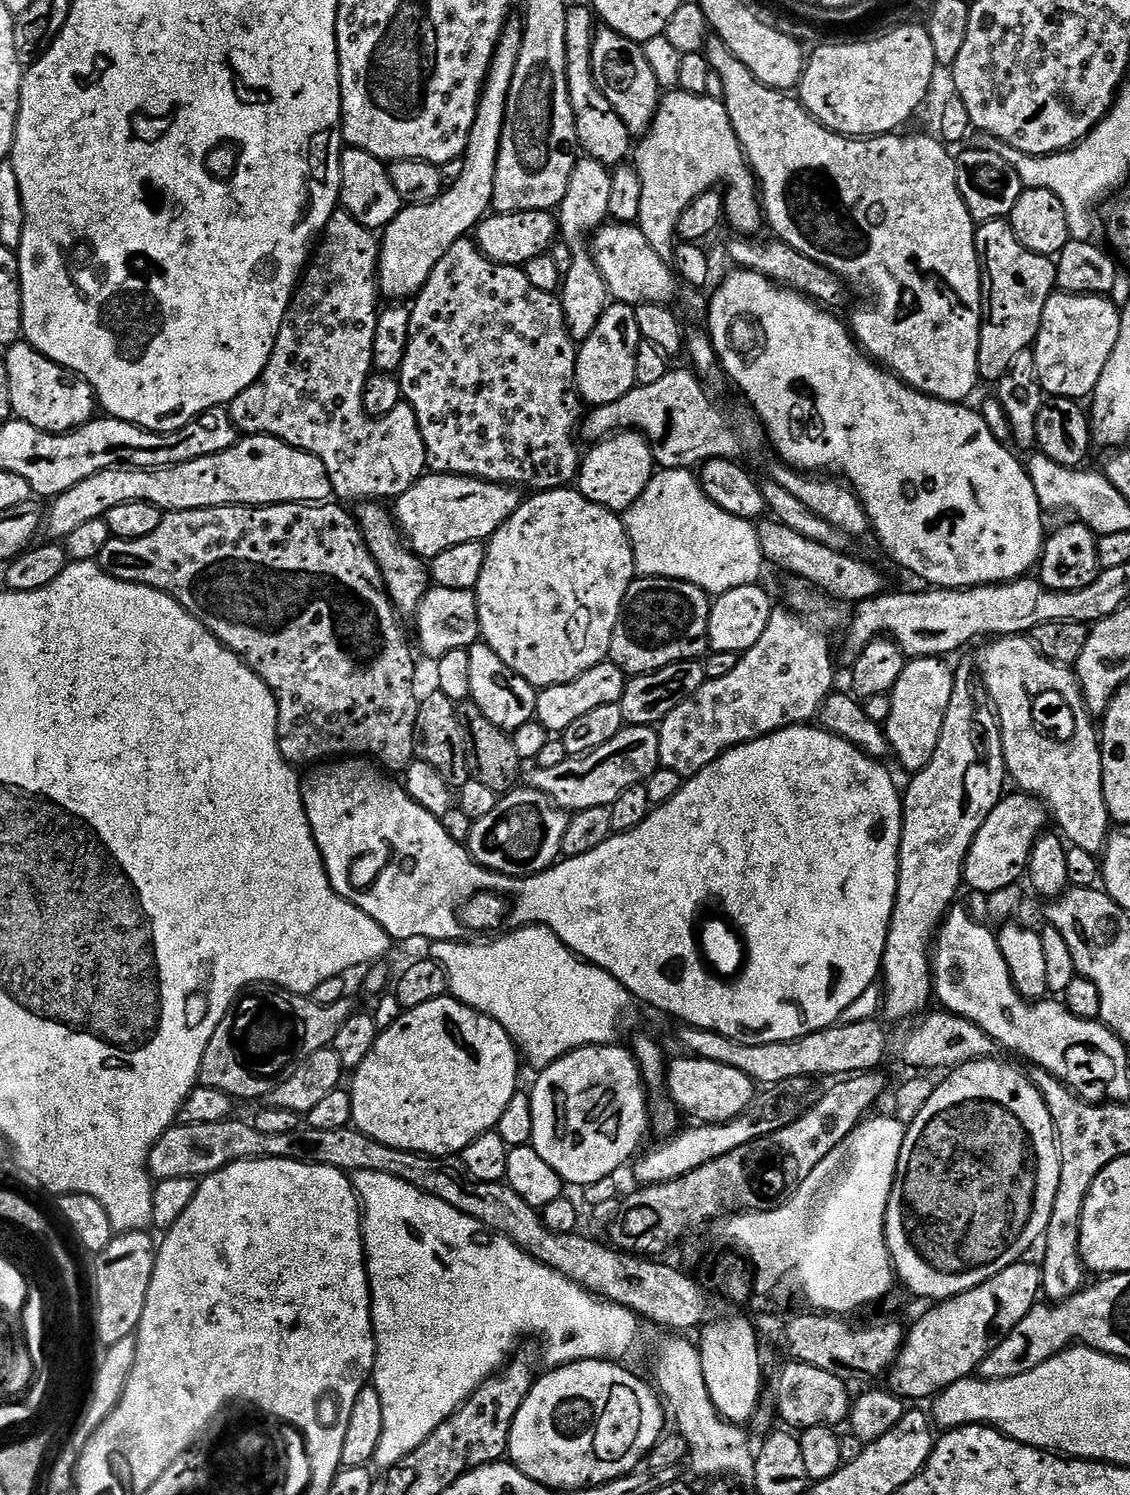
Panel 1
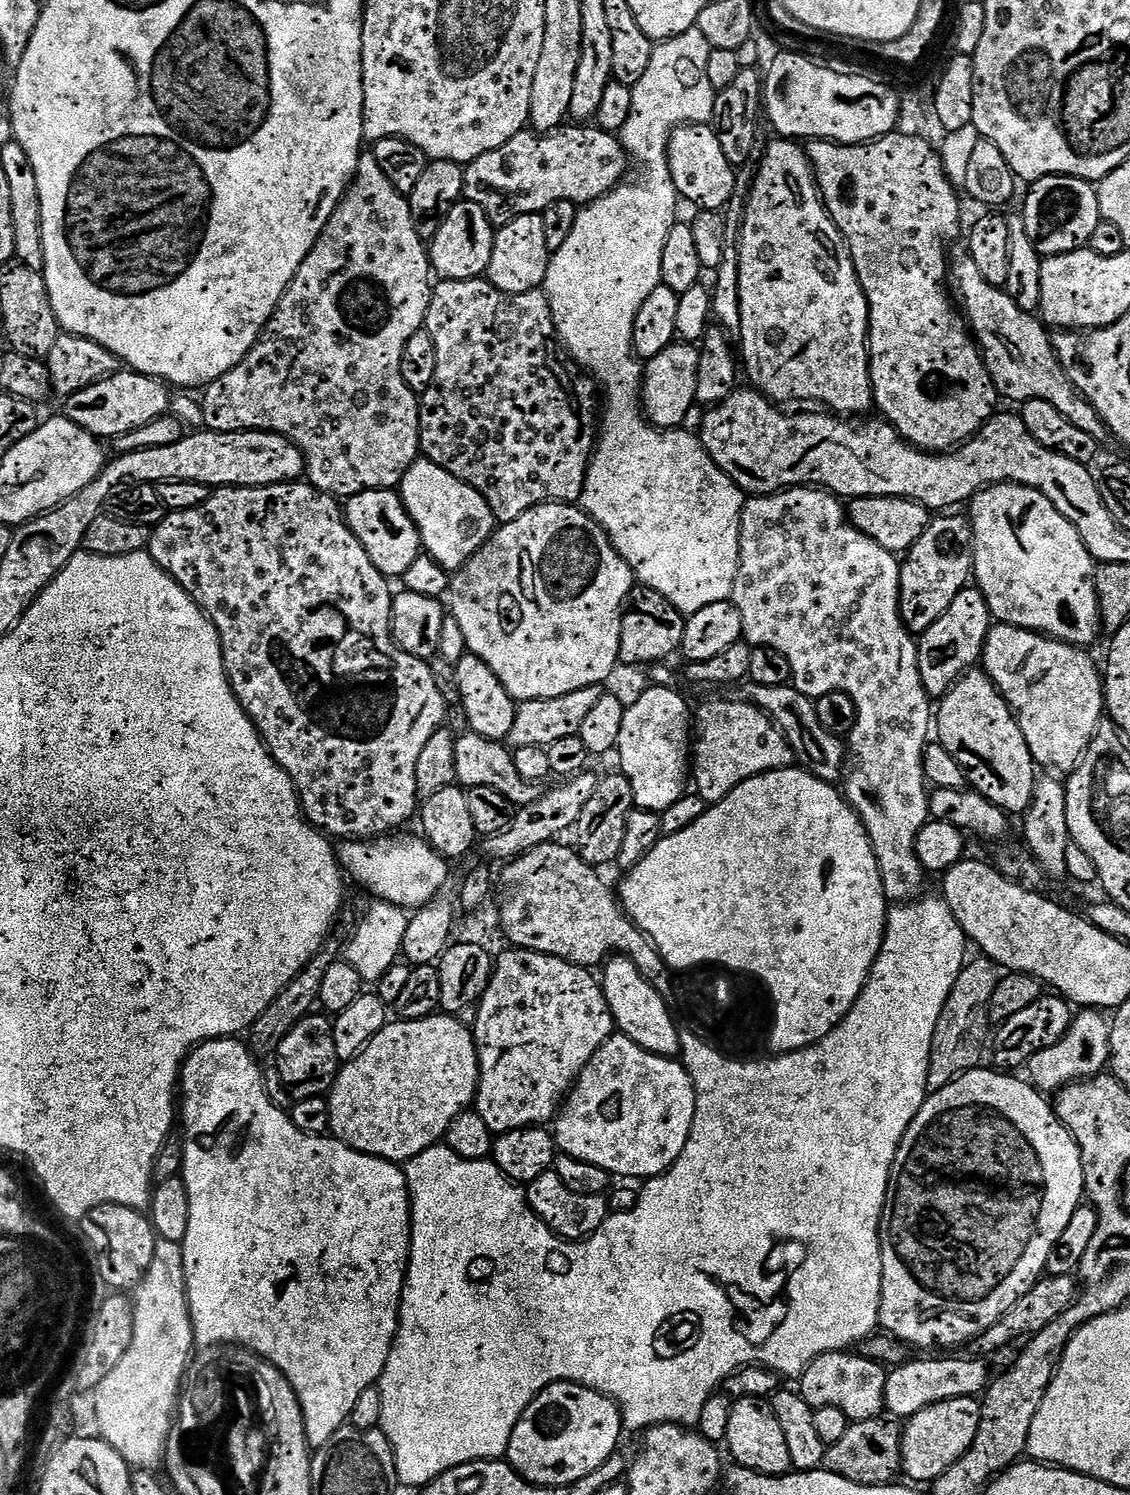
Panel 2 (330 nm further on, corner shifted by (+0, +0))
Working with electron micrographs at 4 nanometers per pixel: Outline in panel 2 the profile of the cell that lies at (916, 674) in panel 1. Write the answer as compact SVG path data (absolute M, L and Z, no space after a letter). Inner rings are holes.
M969 586L963 588L950 602L950 610L934 622L934 626L927 628L918 640L918 670L922 676L922 686L929 697L943 698L946 693L953 691L956 679L984 655L984 643L988 631L993 626L992 611L984 600L979 588Z

